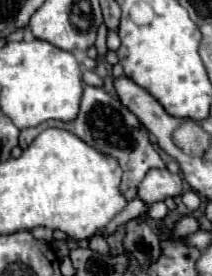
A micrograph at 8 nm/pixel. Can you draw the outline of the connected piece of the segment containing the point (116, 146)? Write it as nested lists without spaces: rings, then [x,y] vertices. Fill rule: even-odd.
[[[85,87],[83,91],[83,99],[81,99],[81,111],[77,115],[77,119],[69,121],[69,123],[57,123],[57,121],[47,121],[47,123],[41,123],[37,127],[31,127],[31,129],[23,129],[21,135],[19,135],[19,147],[21,149],[27,149],[31,145],[31,141],[41,133],[45,131],[47,127],[61,127],[61,129],[67,129],[71,131],[73,135],[77,135],[79,139],[83,139],[85,143],[89,143],[91,147],[115,157],[123,169],[123,181],[121,181],[121,189],[127,191],[129,187],[137,187],[143,177],[147,175],[149,169],[153,167],[165,167],[165,163],[161,161],[161,157],[157,155],[151,139],[149,139],[149,133],[147,129],[139,123],[139,119],[117,99],[113,99],[109,93],[105,93],[103,89],[97,89],[97,87]]]

